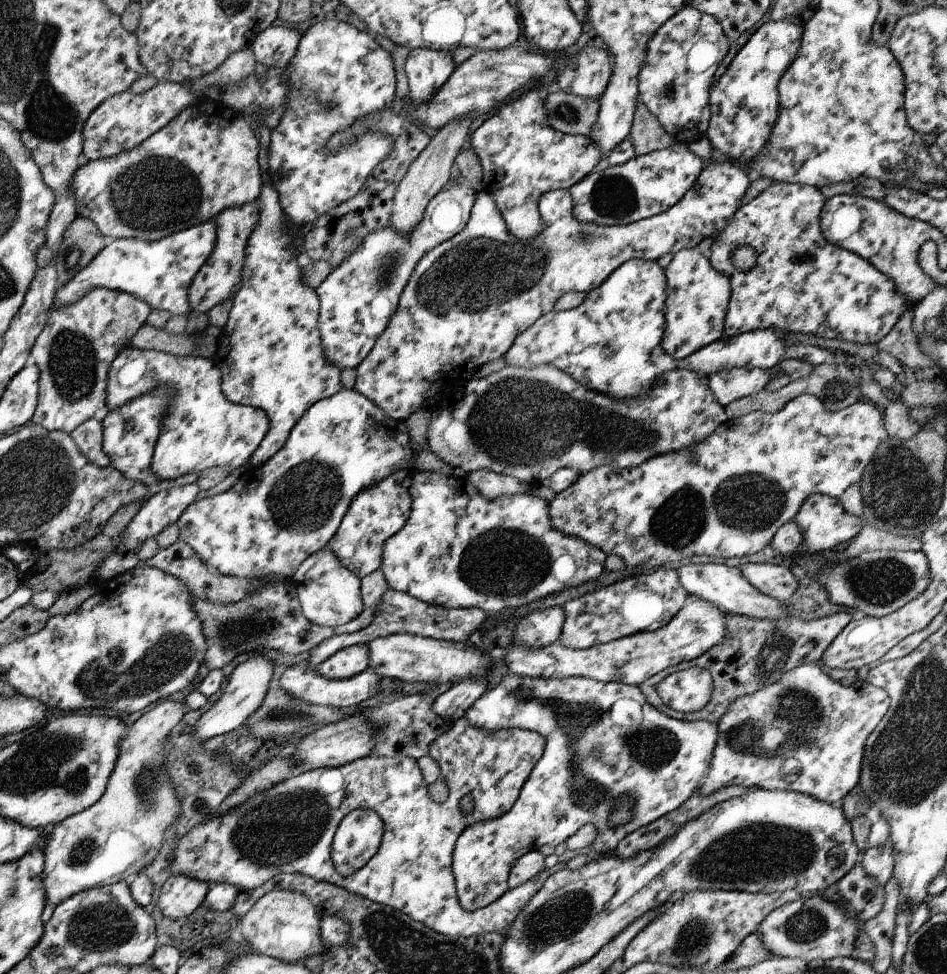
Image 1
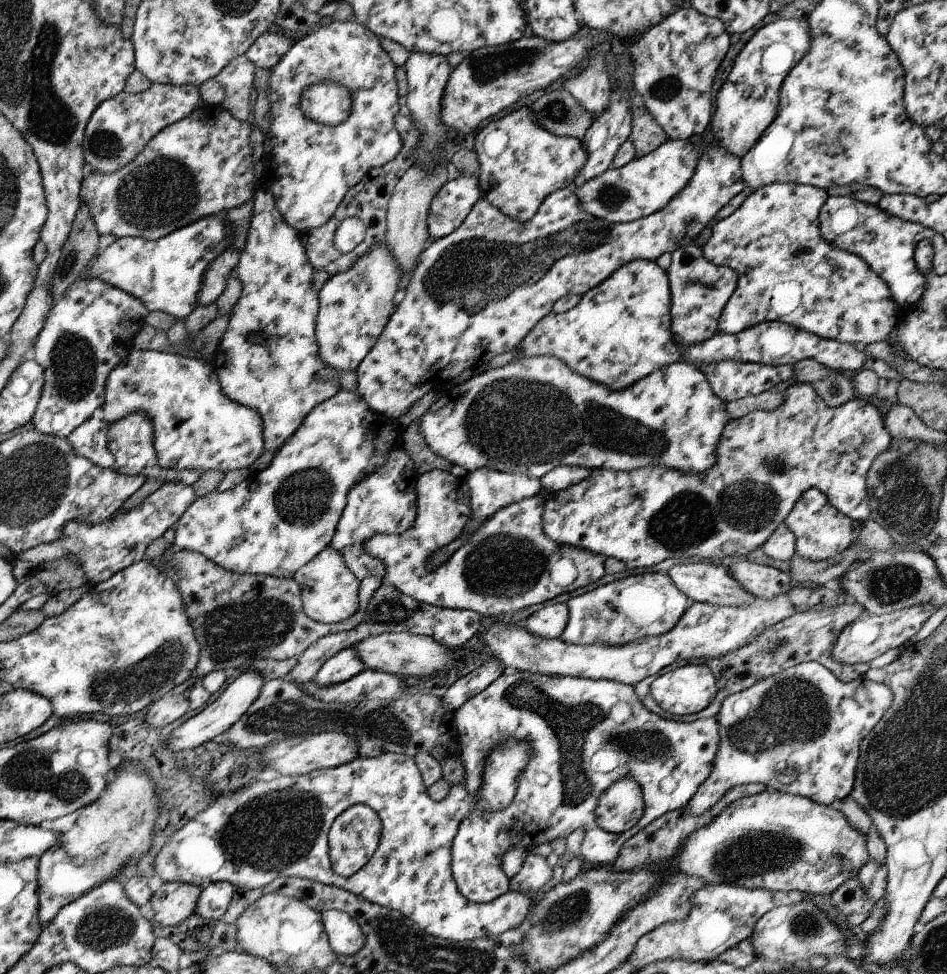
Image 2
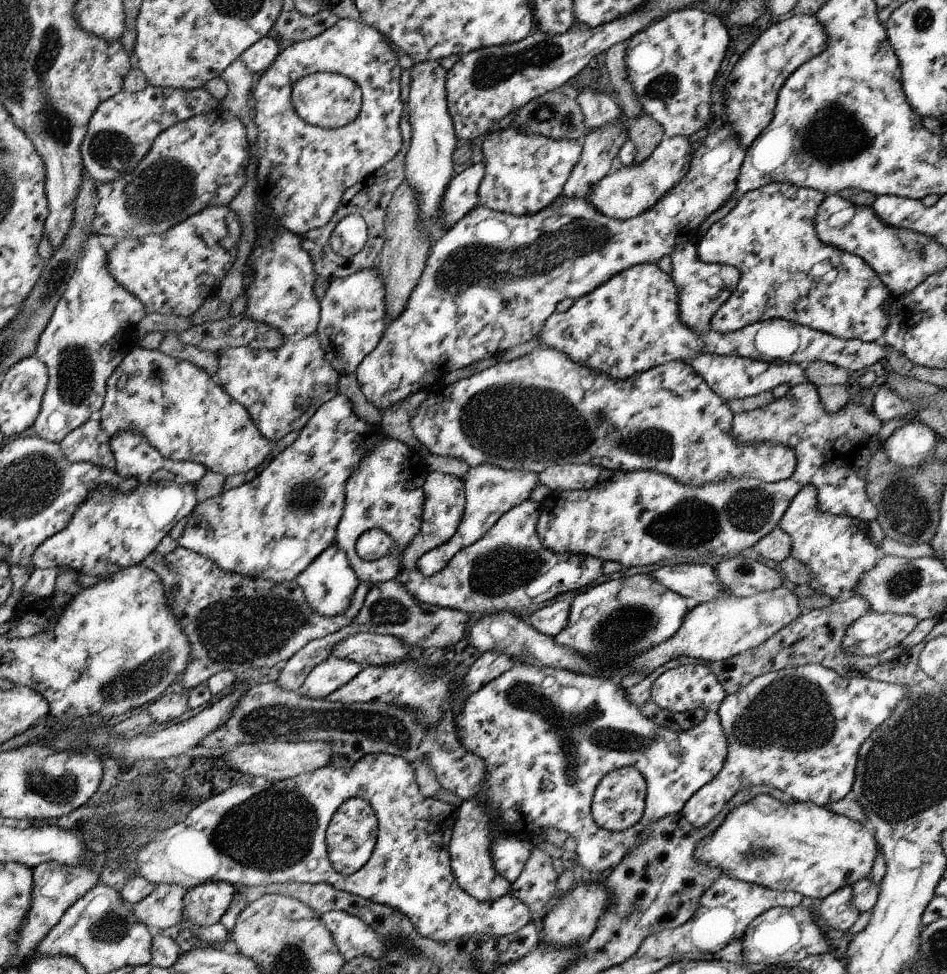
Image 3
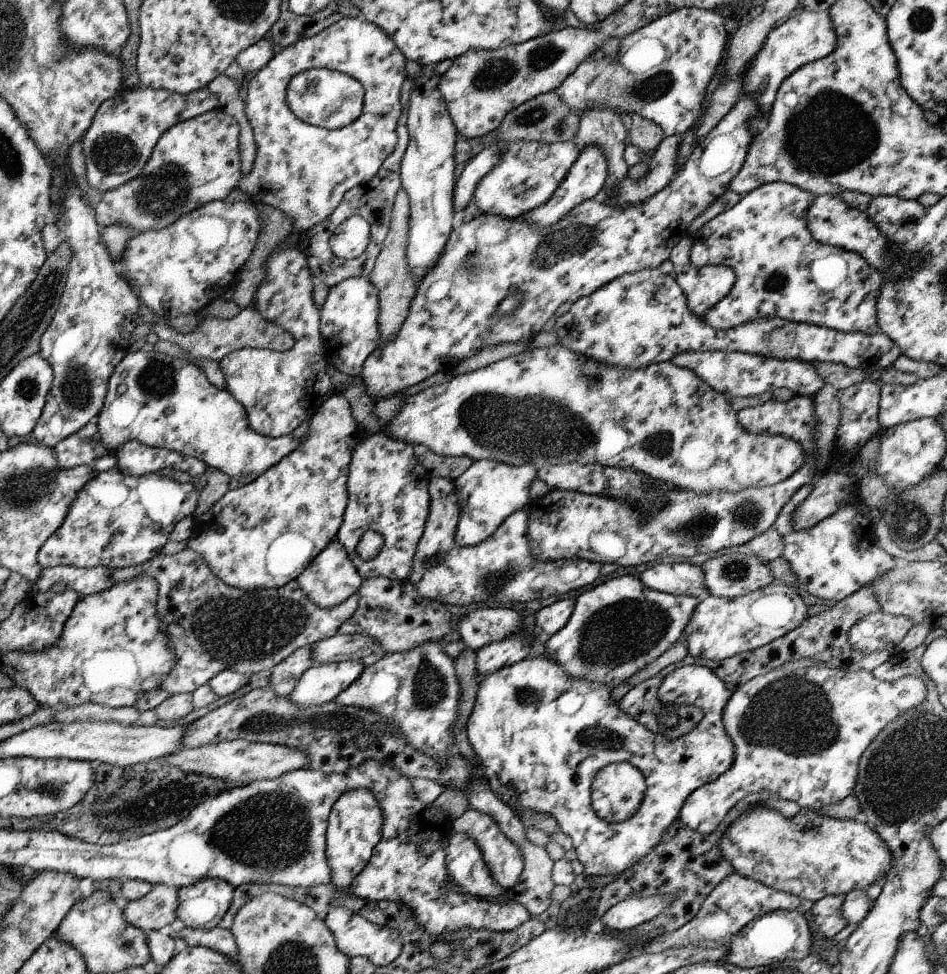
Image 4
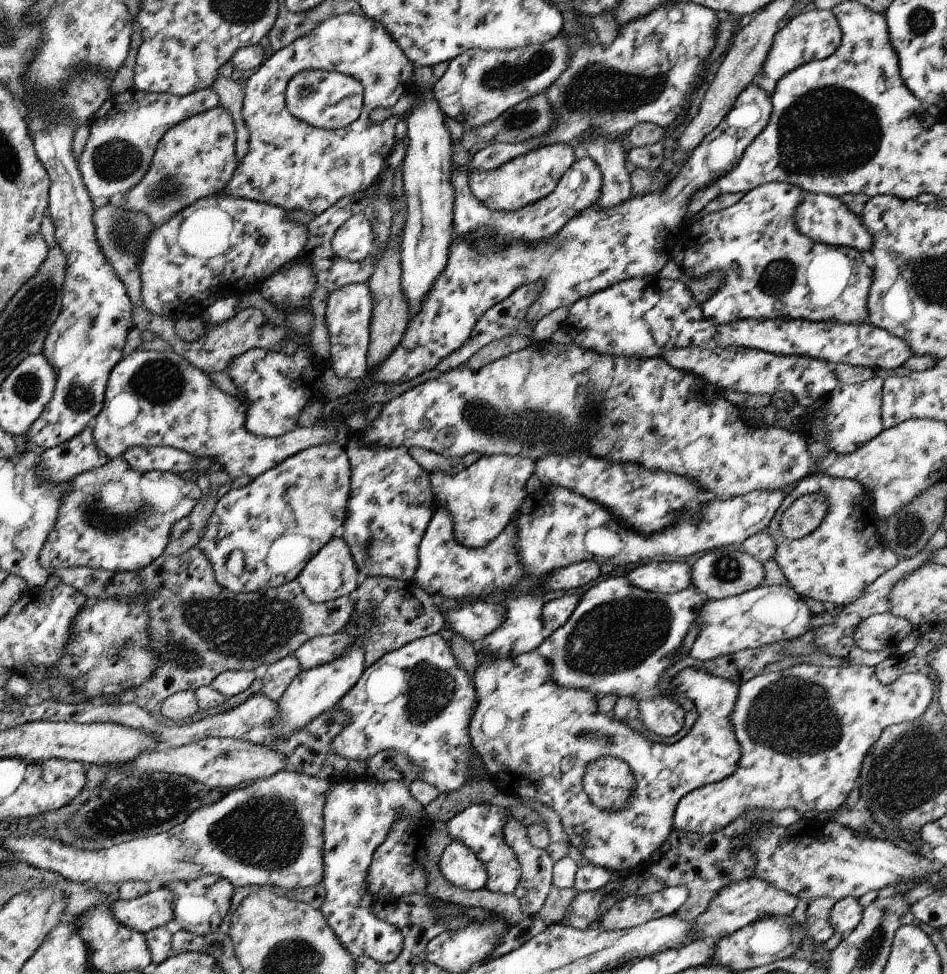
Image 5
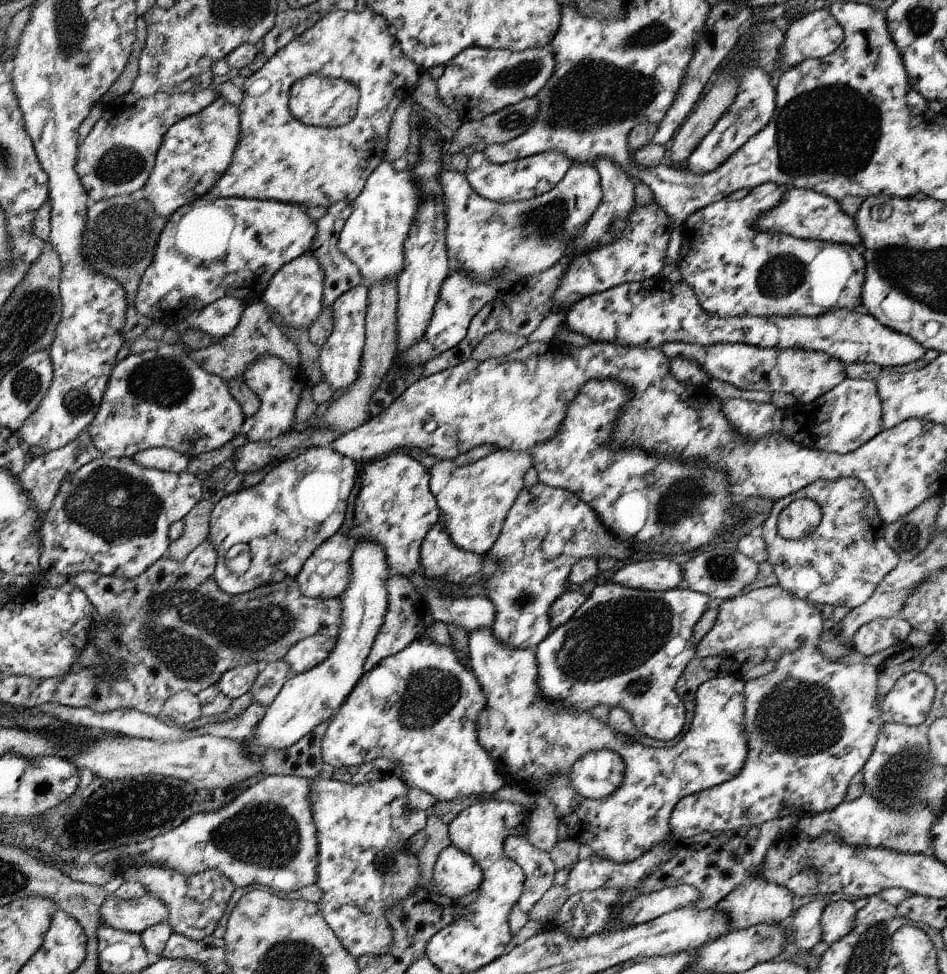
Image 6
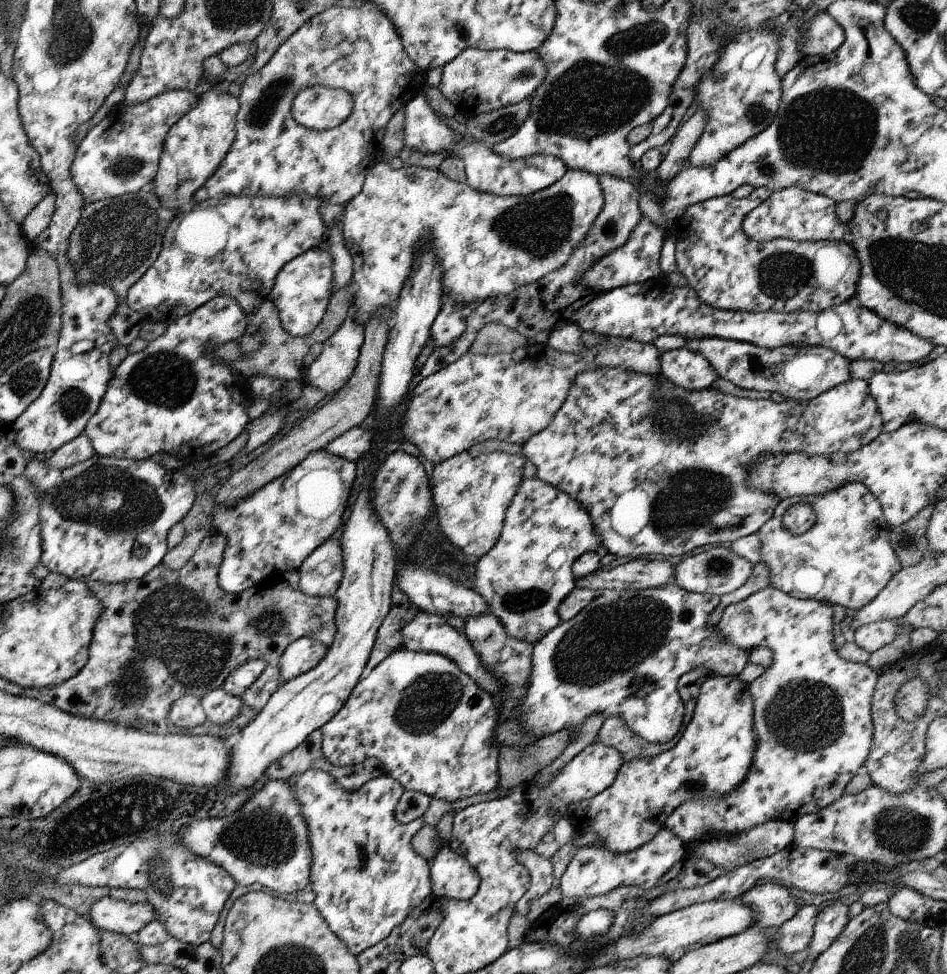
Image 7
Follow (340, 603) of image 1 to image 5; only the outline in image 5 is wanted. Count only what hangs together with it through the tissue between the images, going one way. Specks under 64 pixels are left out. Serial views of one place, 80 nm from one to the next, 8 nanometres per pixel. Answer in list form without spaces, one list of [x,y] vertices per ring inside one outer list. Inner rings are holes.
[[[336,537],[310,560],[307,566],[303,568],[302,574],[297,576],[297,579],[310,600],[316,603],[327,603],[329,600],[340,597],[353,596],[359,588],[362,576],[352,556],[351,548],[348,548],[347,541],[343,537]]]

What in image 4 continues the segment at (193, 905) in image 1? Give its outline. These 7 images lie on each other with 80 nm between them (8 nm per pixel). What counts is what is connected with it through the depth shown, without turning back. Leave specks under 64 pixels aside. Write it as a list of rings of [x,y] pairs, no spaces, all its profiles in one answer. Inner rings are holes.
[[[155,885],[140,900],[122,903],[122,908],[130,924],[146,933],[158,931],[177,919],[179,888],[172,885]]]

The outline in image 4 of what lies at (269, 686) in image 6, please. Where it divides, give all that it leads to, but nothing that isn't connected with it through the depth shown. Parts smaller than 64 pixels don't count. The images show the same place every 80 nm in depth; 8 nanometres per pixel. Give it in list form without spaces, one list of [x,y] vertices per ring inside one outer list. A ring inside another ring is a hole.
[[[313,646],[300,647],[282,663],[273,666],[269,686],[275,690],[276,696],[288,696],[296,688],[304,672],[314,665]]]

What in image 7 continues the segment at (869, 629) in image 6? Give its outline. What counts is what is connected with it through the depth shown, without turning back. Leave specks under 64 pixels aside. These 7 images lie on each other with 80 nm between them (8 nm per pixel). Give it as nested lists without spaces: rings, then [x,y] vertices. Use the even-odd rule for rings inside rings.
[[[883,620],[858,627],[854,633],[855,643],[872,654],[889,645],[901,632],[901,624],[896,620]]]

